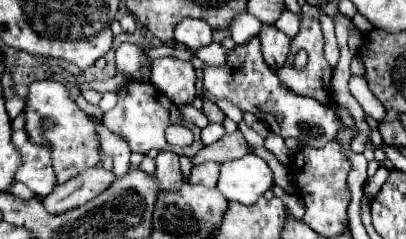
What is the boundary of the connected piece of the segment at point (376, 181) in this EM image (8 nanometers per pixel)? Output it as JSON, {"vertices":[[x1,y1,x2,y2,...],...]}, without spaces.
{"vertices":[[380,166,380,168,378,168,378,172,376,172,368,182,366,182,366,188,364,188,366,196,374,198,374,196,380,192,380,186,388,180,388,176,390,176,390,170,388,170,386,166]]}

